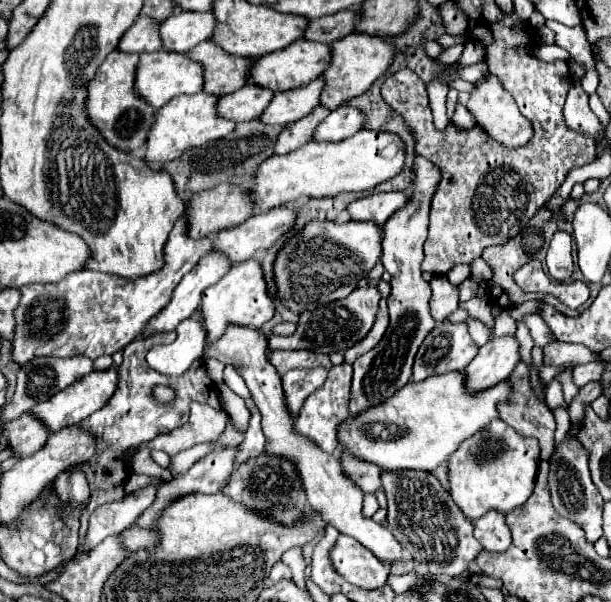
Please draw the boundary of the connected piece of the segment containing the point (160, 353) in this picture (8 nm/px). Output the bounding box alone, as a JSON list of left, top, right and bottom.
[146,318,205,376]

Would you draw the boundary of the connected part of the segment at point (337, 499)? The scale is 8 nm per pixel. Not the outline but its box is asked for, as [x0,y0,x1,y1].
[205,326,403,566]

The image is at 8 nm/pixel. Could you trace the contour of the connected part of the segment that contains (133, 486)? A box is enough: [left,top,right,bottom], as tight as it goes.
[124,473,165,494]

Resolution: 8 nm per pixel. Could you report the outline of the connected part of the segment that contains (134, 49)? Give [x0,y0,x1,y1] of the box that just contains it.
[117,16,161,54]

